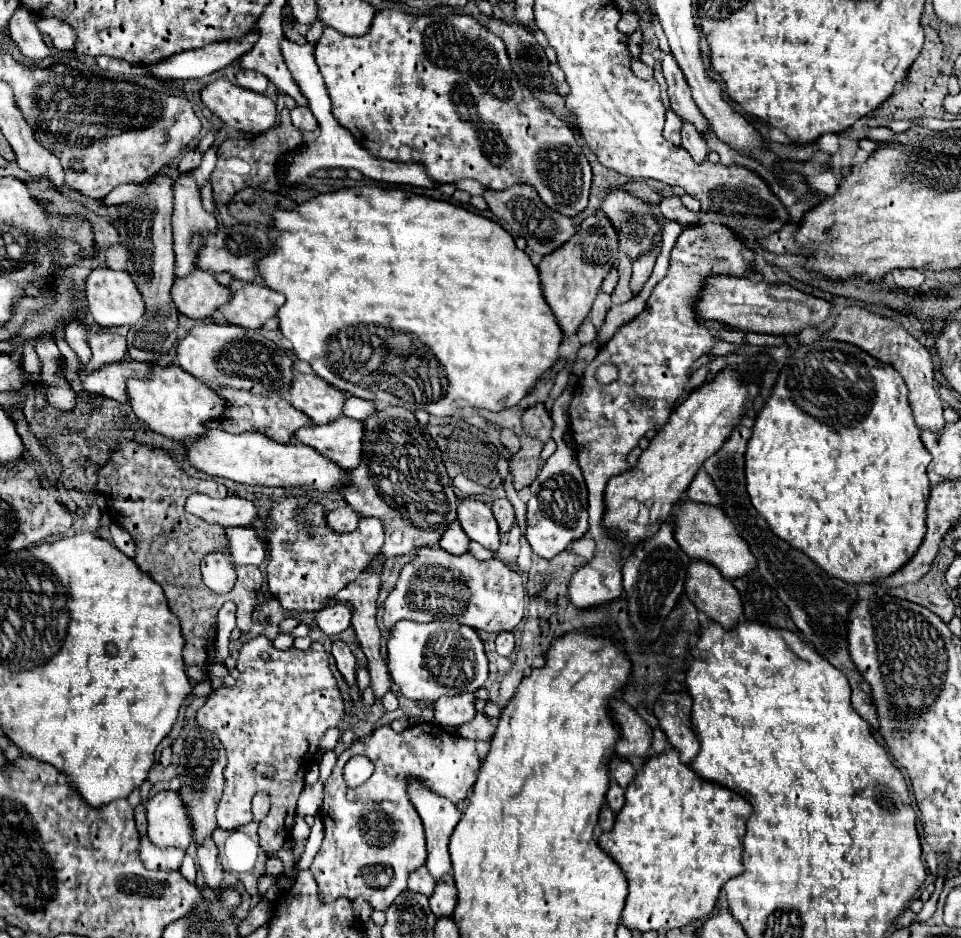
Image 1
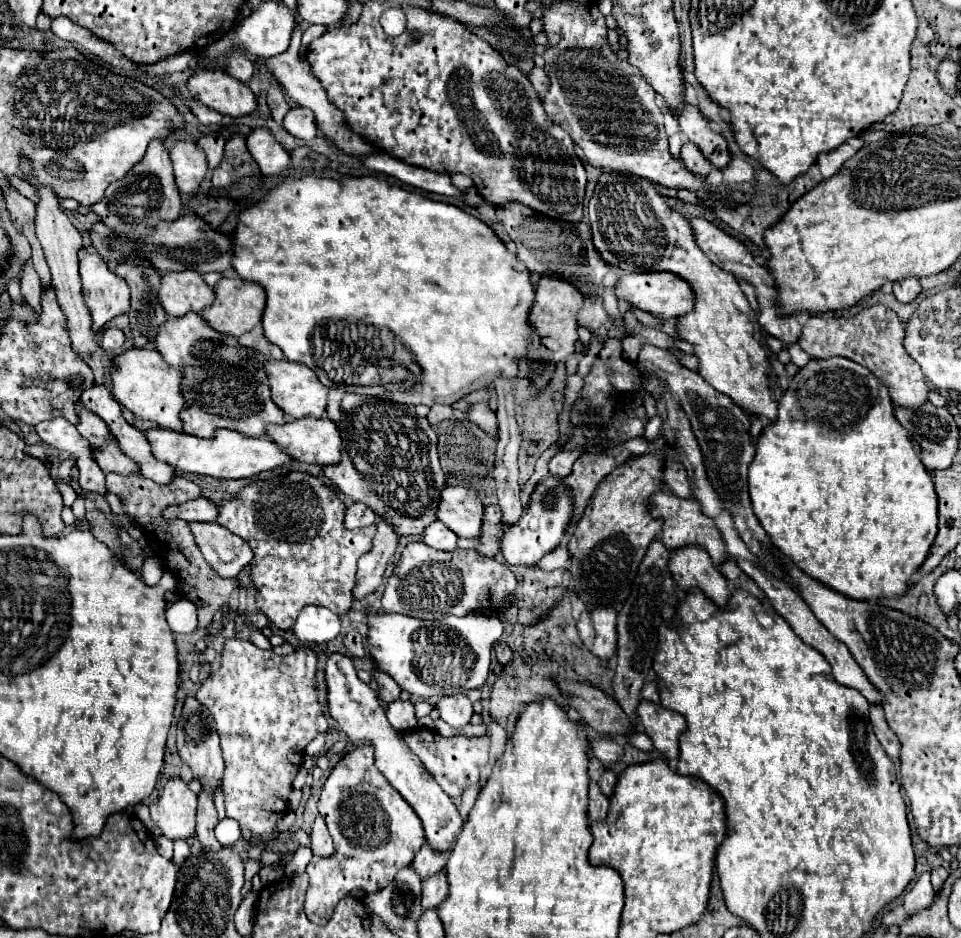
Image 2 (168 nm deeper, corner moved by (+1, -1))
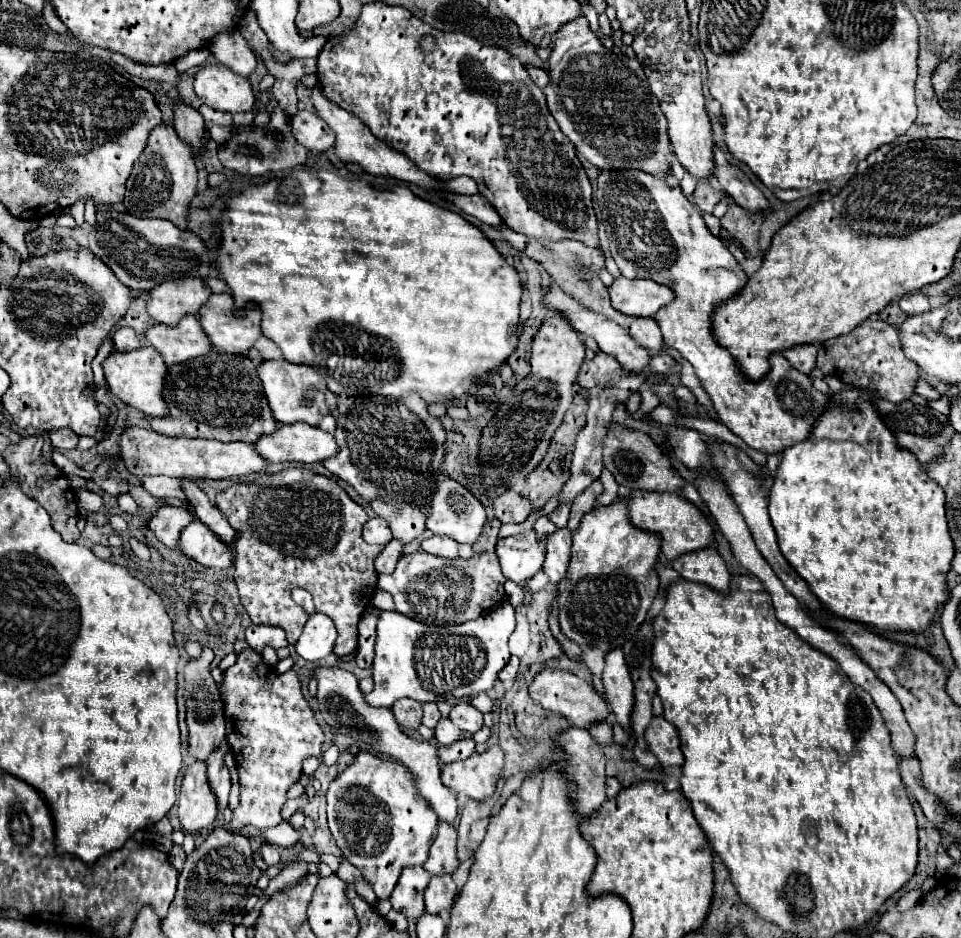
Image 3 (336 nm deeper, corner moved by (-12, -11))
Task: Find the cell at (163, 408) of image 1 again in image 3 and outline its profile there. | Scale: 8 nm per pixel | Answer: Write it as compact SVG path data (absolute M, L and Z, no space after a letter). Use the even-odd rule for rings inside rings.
M147 345L137 351L129 351L129 353L113 351L103 361L103 371L105 371L105 379L109 383L111 393L115 397L119 397L125 405L129 405L149 417L169 417L169 407L163 397L165 379L169 375L169 369L167 369L165 361L161 359L161 355L157 355L157 351L153 351L153 347Z

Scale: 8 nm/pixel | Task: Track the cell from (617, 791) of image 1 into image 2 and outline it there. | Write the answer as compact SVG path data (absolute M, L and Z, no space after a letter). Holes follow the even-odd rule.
M606 769L606 771L602 773L602 777L598 779L598 785L600 785L602 793L604 793L606 797L610 797L612 791L614 791L614 785L616 785L616 775L614 775L614 771Z

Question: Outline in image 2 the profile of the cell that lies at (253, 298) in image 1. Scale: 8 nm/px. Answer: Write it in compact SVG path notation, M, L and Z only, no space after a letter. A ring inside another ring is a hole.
M222 277L214 287L214 303L208 309L200 311L200 315L218 333L240 337L240 335L248 333L254 325L260 323L264 305L266 305L266 293L264 293L264 289L260 285L250 283L250 281L242 281L238 277L234 277L234 279L224 279Z

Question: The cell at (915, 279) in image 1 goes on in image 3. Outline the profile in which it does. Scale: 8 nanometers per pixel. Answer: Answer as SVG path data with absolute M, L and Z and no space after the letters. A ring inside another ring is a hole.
M913 293L913 295L903 295L899 299L899 307L907 313L907 315L919 315L931 309L929 297L923 293Z

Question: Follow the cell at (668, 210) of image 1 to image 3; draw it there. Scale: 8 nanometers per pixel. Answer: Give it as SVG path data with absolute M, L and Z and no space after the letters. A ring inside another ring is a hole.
M805 343L805 345L797 345L791 349L783 351L785 359L801 373L809 373L815 367L815 357L817 357L817 345L813 343Z

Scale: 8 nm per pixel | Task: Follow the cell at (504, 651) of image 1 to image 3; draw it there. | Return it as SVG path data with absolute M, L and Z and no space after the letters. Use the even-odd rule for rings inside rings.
M511 657L509 663L503 667L503 671L499 673L499 679L503 683L511 683L511 681L515 681L517 671L519 671L519 657Z

